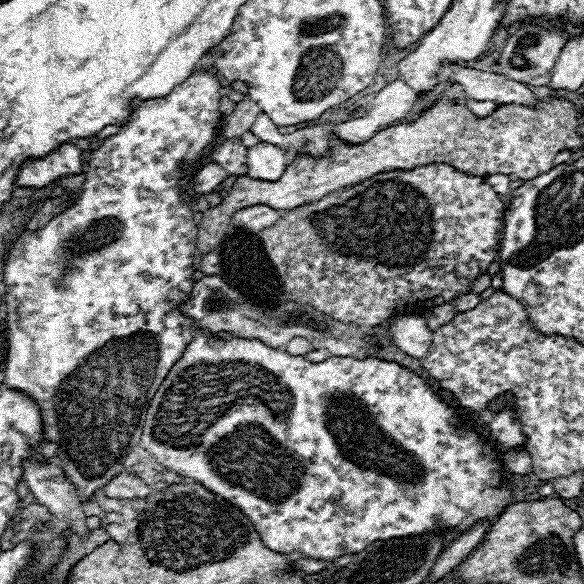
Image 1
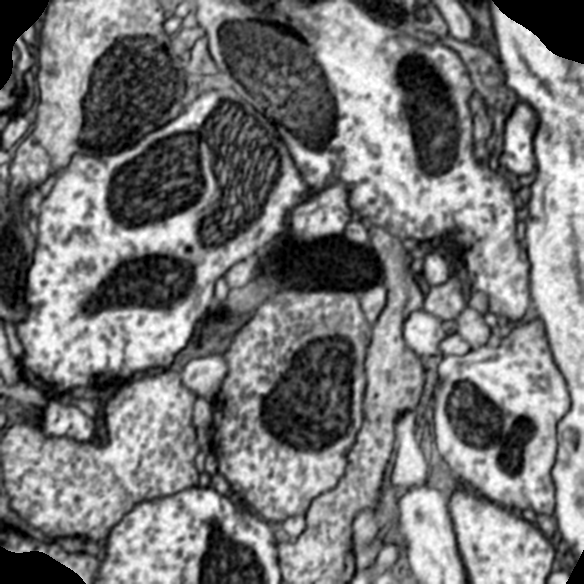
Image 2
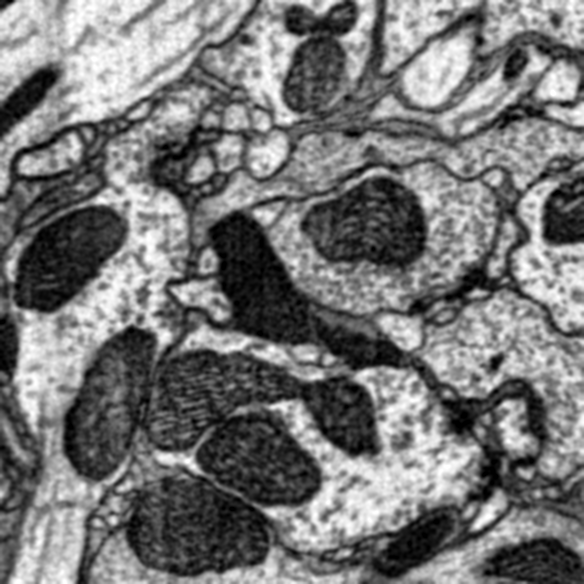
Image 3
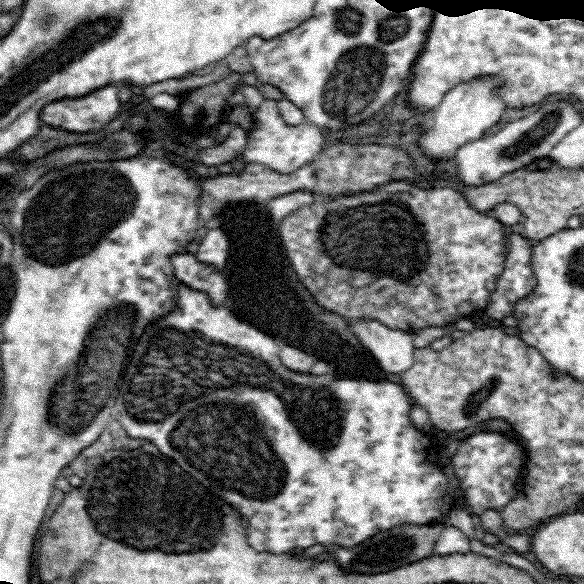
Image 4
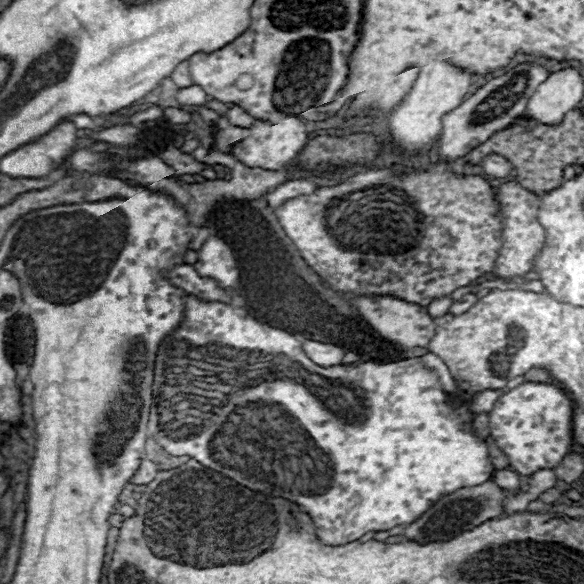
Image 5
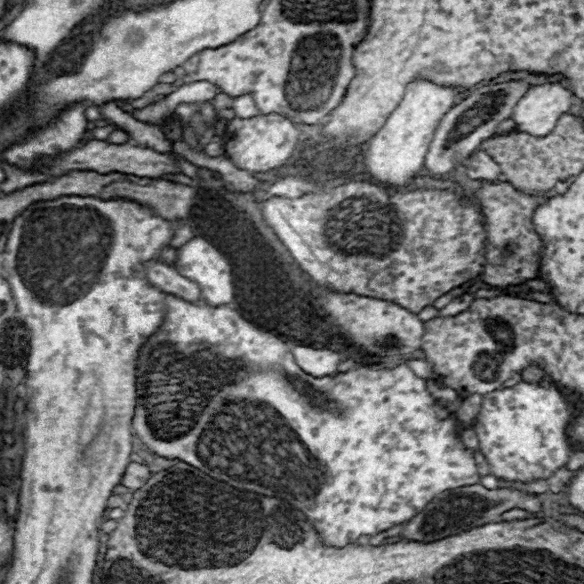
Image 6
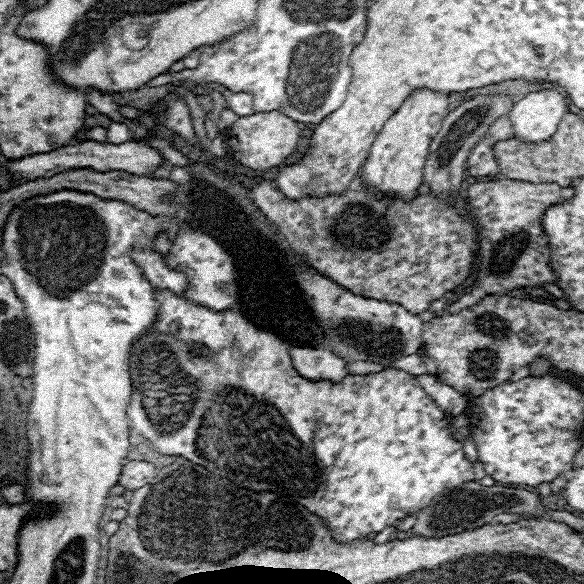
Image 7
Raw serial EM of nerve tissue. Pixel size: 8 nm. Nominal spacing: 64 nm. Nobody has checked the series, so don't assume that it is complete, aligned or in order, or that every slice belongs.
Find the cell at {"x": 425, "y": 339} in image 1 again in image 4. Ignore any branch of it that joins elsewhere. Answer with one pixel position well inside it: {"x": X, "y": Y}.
{"x": 393, "y": 350}

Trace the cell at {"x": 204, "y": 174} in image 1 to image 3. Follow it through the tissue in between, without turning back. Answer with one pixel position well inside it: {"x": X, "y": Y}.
{"x": 203, "y": 170}

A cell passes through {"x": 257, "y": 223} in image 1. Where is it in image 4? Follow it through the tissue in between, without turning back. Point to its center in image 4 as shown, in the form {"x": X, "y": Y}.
{"x": 282, "y": 207}

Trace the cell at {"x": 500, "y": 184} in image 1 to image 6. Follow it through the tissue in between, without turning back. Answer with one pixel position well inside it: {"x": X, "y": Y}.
{"x": 481, "y": 166}

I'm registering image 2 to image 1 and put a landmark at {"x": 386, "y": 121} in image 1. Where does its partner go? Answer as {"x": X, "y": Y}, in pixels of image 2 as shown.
{"x": 399, "y": 455}

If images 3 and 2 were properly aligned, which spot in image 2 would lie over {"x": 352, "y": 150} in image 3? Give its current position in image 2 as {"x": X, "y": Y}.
{"x": 389, "y": 412}

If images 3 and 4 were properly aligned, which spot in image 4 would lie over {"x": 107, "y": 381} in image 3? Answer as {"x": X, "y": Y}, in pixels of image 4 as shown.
{"x": 94, "y": 345}

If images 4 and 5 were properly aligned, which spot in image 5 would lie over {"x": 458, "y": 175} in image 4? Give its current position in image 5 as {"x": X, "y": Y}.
{"x": 444, "y": 141}

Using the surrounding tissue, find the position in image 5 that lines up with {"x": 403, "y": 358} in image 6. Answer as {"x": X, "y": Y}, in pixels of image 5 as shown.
{"x": 414, "y": 353}

